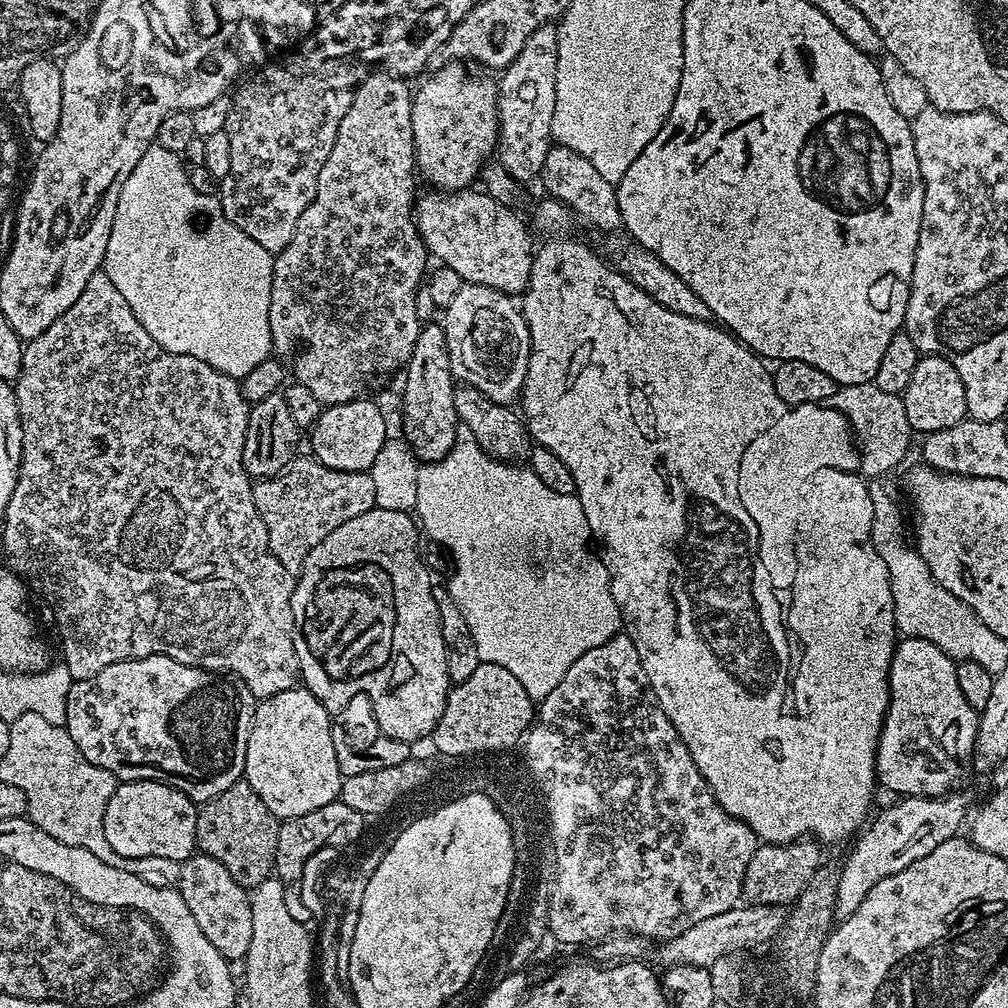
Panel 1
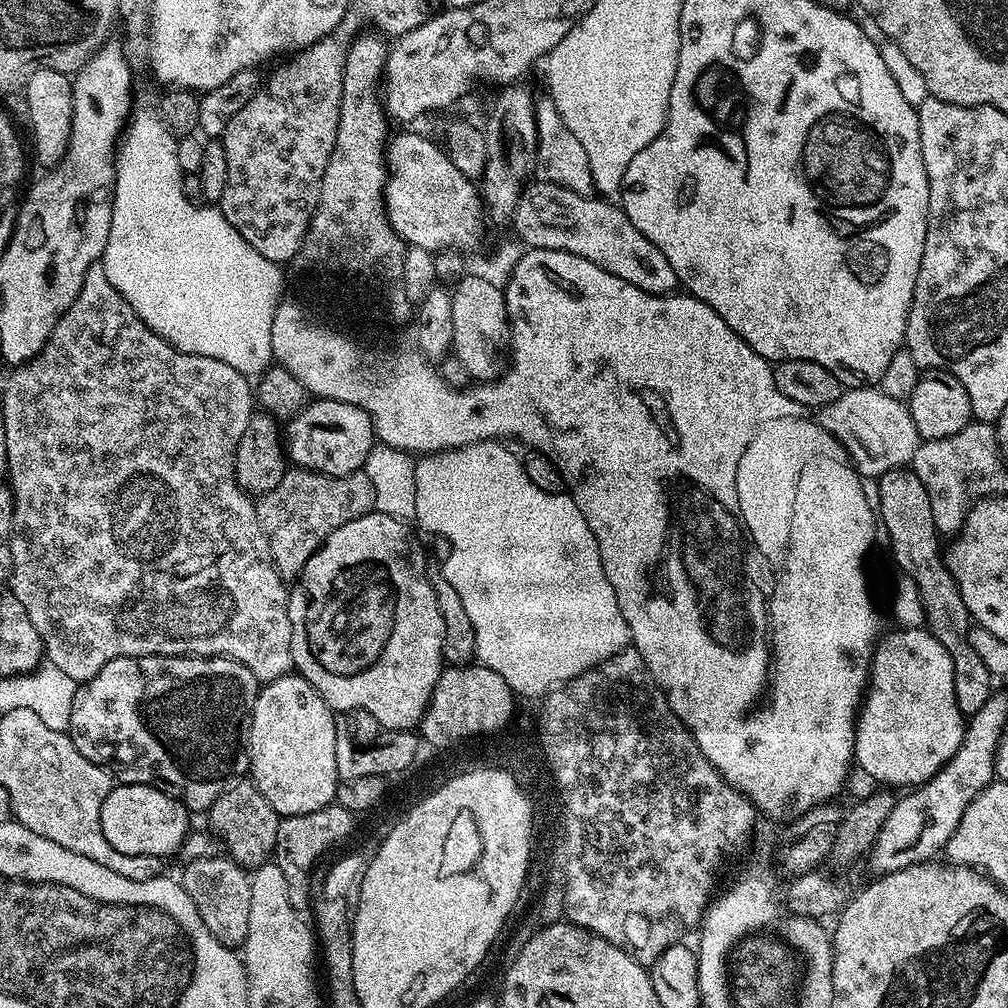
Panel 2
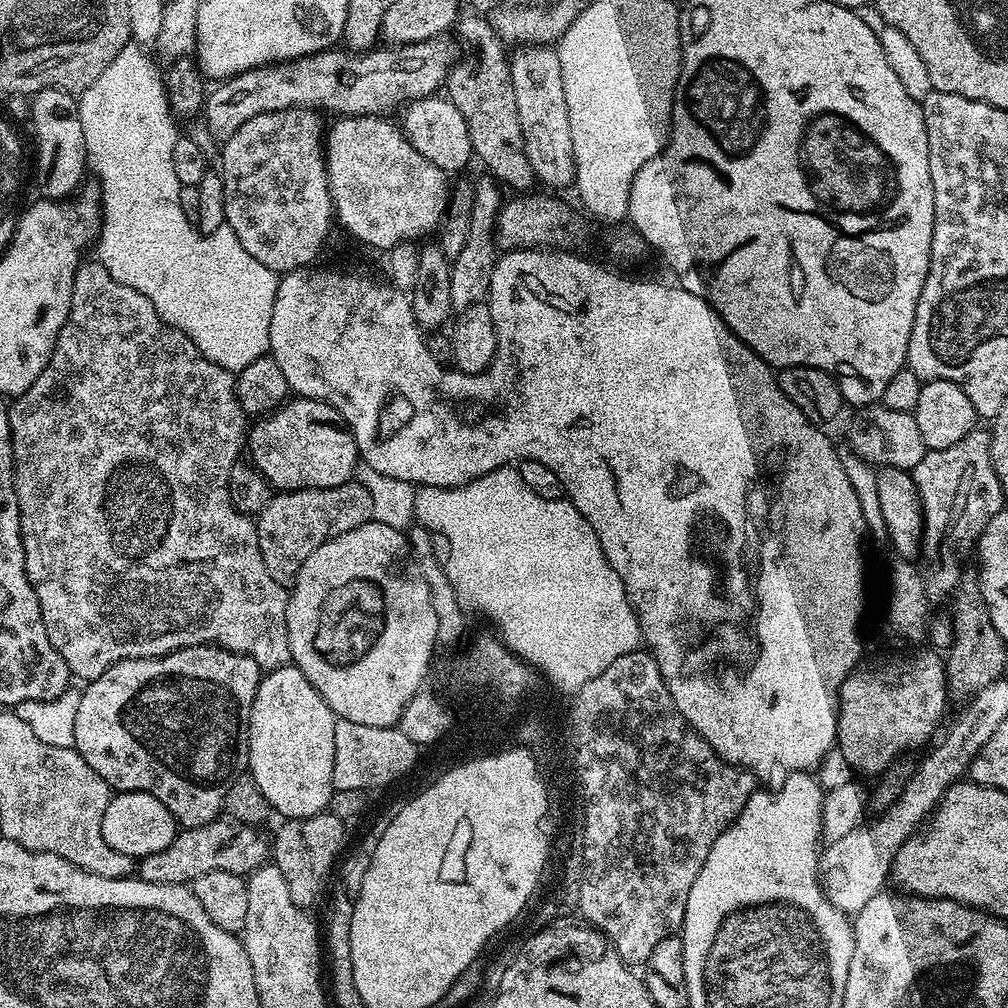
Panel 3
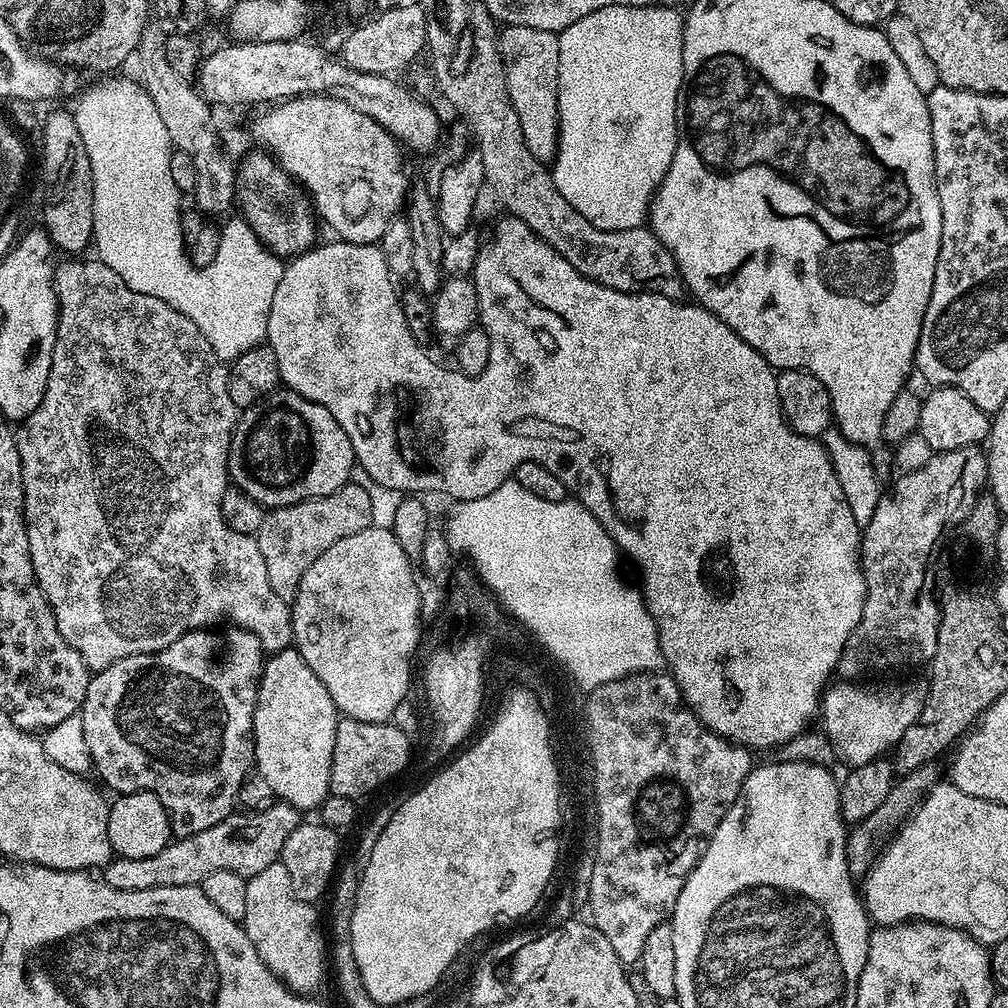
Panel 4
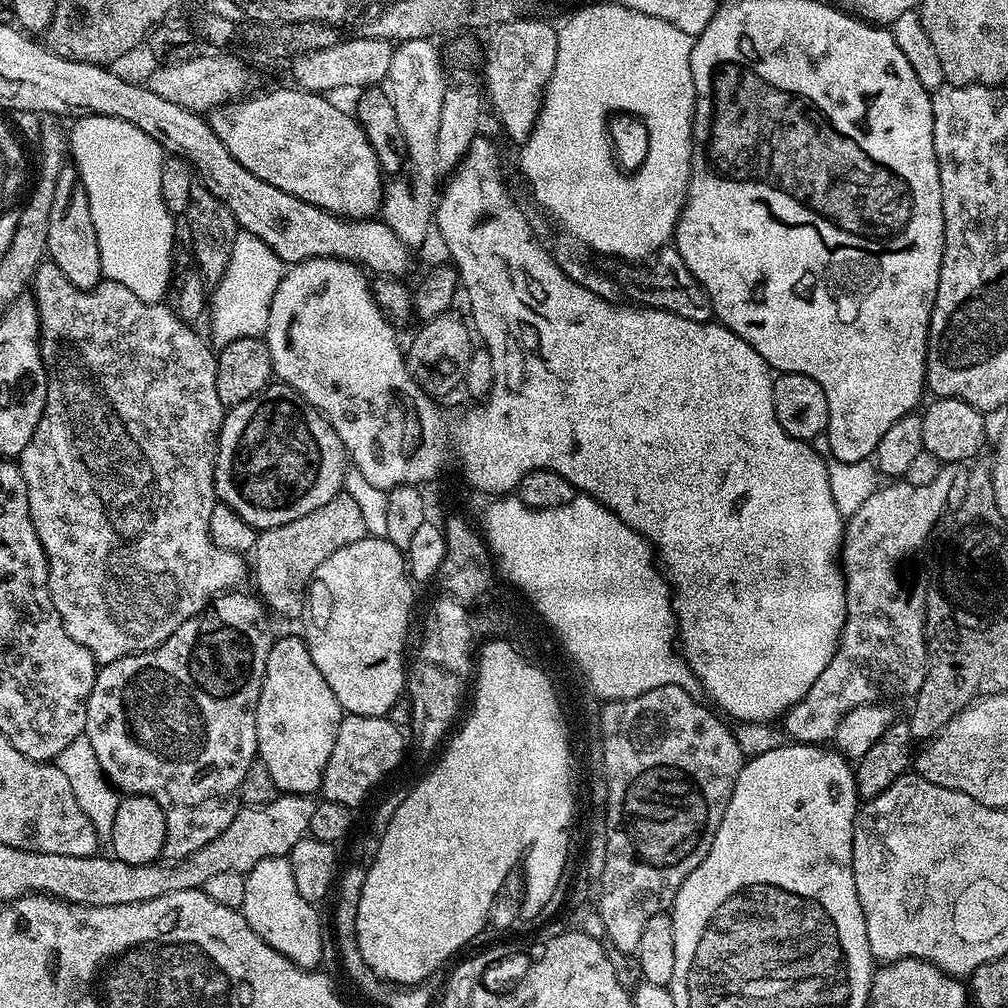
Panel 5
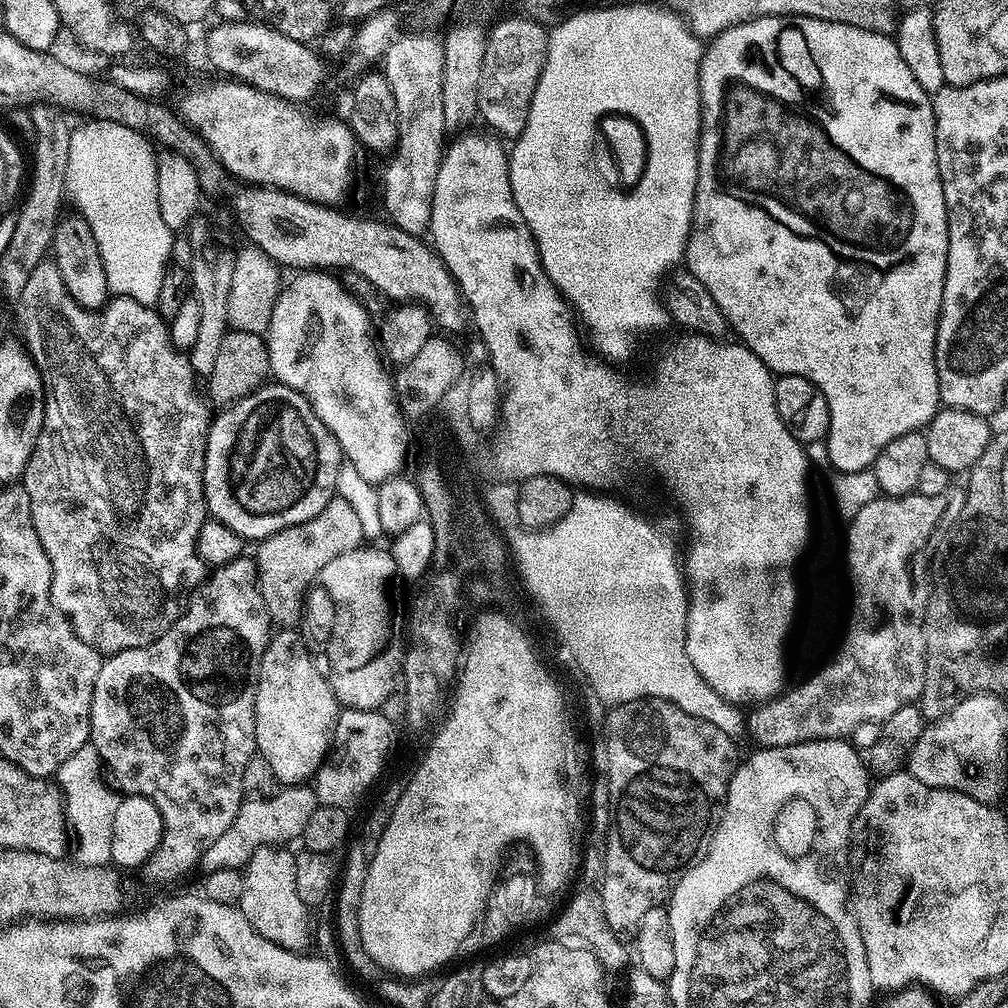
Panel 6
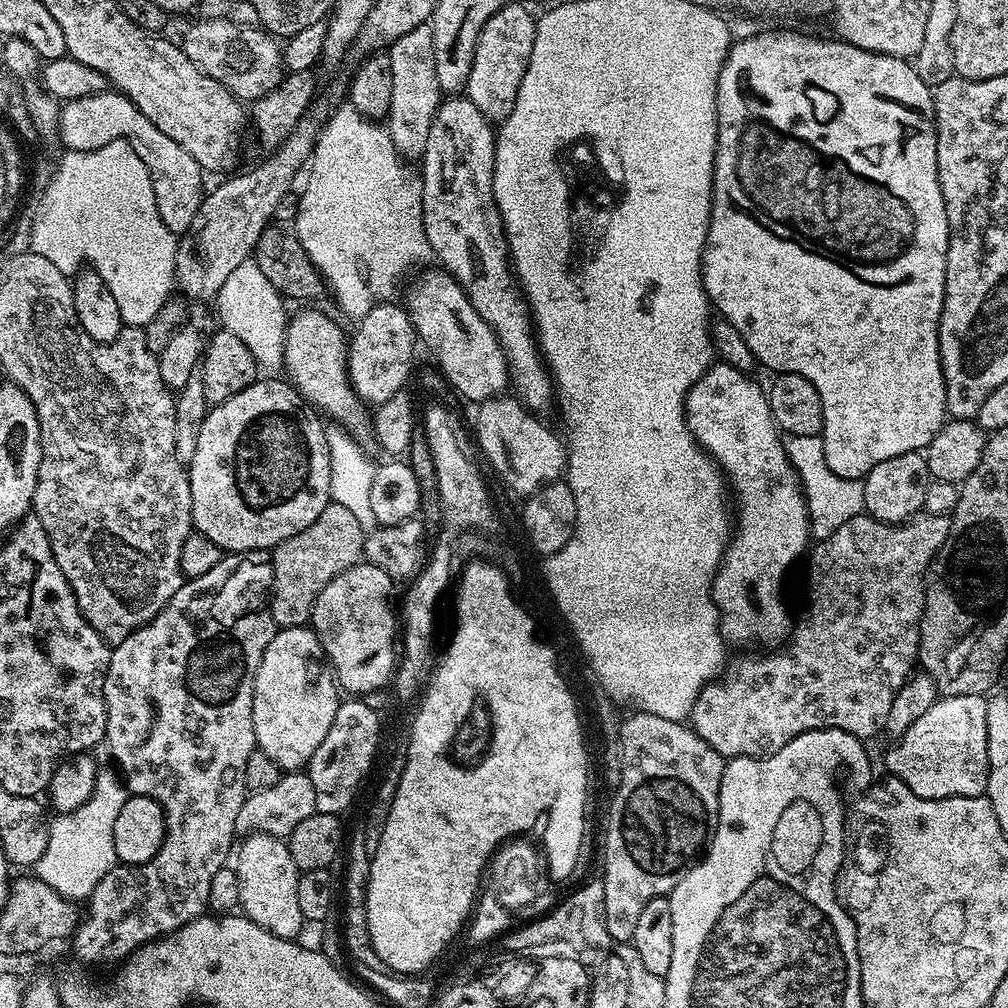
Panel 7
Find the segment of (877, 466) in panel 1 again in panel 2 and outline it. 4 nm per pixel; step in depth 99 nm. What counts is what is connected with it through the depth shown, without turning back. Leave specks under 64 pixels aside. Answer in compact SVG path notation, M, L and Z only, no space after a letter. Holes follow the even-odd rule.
M879 386L841 391L840 397L819 409L814 419L843 445L848 456L852 455L851 463L861 477L880 477L887 471L911 465L914 450L921 442L907 403L890 398Z

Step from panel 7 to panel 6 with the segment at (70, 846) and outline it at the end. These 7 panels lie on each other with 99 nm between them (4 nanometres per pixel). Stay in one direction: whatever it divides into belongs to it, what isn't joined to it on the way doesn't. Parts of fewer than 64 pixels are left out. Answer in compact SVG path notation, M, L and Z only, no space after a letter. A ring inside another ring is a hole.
M89 742L70 754L70 758L66 758L66 762L62 762L60 769L54 773L54 780L64 797L64 815L74 837L74 846L76 842L75 863L81 868L103 868L111 865L110 838L114 834L114 813L118 811L121 797L106 779L96 747Z

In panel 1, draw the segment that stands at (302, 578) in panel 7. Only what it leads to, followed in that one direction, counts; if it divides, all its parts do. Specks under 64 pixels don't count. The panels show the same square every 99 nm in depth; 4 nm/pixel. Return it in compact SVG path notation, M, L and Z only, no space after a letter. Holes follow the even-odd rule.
M308 454L297 455L276 476L257 479L252 485L252 497L266 526L274 558L293 574L304 567L310 550L314 550L326 534L338 530L342 522L350 522L350 518L358 518L358 514L366 514L376 507L371 471L330 470L330 466L322 466L322 462Z

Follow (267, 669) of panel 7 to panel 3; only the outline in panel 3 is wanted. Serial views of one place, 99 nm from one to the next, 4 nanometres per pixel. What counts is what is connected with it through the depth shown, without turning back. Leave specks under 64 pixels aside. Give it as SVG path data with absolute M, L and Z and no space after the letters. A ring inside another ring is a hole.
M295 666L273 668L261 679L254 694L254 706L248 719L248 766L258 789L265 795L269 809L281 812L289 820L306 818L325 811L332 803L334 774L334 726L337 717L330 706L310 686L306 674Z

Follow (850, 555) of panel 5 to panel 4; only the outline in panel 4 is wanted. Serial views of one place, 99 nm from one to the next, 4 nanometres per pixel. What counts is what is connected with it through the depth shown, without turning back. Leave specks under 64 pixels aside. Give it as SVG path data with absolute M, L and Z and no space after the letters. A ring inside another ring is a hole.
M976 446L938 452L922 470L899 478L892 496L881 495L878 506L871 509L868 524L866 520L862 528L858 555L864 573L864 609L836 664L836 672L848 682L864 678L867 672L927 665L934 658L940 605L935 591L924 592L928 588L924 573L928 555L937 551L949 526L960 524L970 514L985 491L988 458Z

